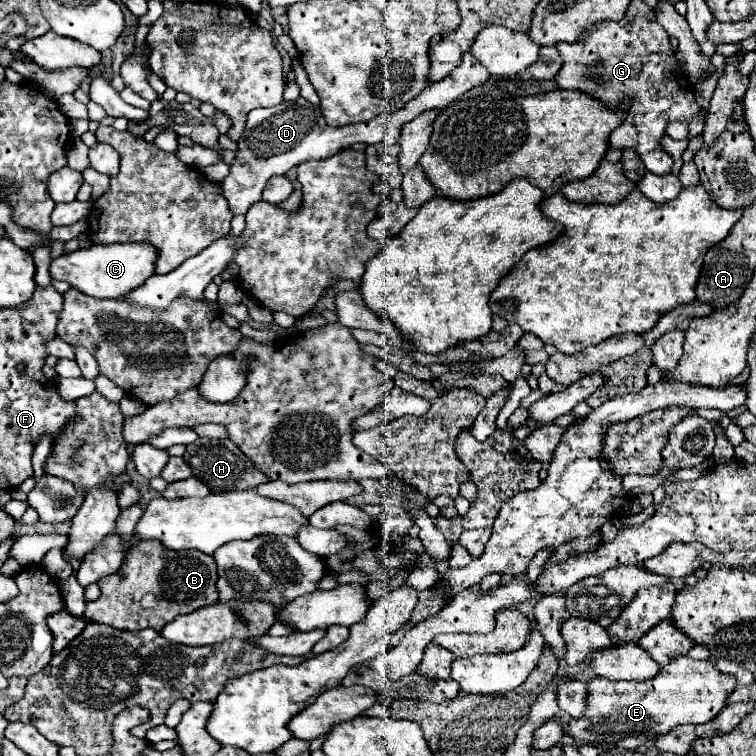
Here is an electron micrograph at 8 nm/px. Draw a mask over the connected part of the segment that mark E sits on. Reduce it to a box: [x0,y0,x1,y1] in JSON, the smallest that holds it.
[565,656,735,744]

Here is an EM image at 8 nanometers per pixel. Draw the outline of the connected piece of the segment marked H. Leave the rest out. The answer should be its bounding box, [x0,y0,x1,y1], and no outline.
[183,438,269,492]

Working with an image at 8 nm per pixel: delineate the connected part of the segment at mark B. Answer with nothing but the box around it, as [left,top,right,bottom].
[85,544,217,632]

